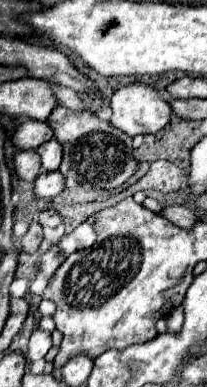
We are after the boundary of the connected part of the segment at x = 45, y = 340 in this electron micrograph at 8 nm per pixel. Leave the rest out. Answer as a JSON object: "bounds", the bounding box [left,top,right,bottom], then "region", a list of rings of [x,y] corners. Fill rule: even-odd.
{"bounds":[27,330,51,362],"region":[[[35,330],[31,334],[31,340],[29,340],[29,350],[27,350],[27,360],[29,362],[35,362],[39,358],[43,358],[51,348],[51,334],[45,332],[45,330]]]}

